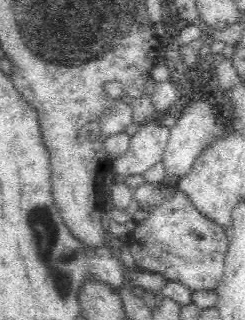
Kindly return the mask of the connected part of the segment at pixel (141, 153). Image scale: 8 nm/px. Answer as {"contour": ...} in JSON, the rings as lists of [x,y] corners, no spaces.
{"contour":[[[153,119],[139,125],[139,130],[130,137],[127,151],[112,161],[110,166],[114,174],[119,174],[121,178],[128,175],[142,174],[151,169],[155,163],[161,161],[166,143],[170,136],[170,128],[163,126],[158,120]]]}

